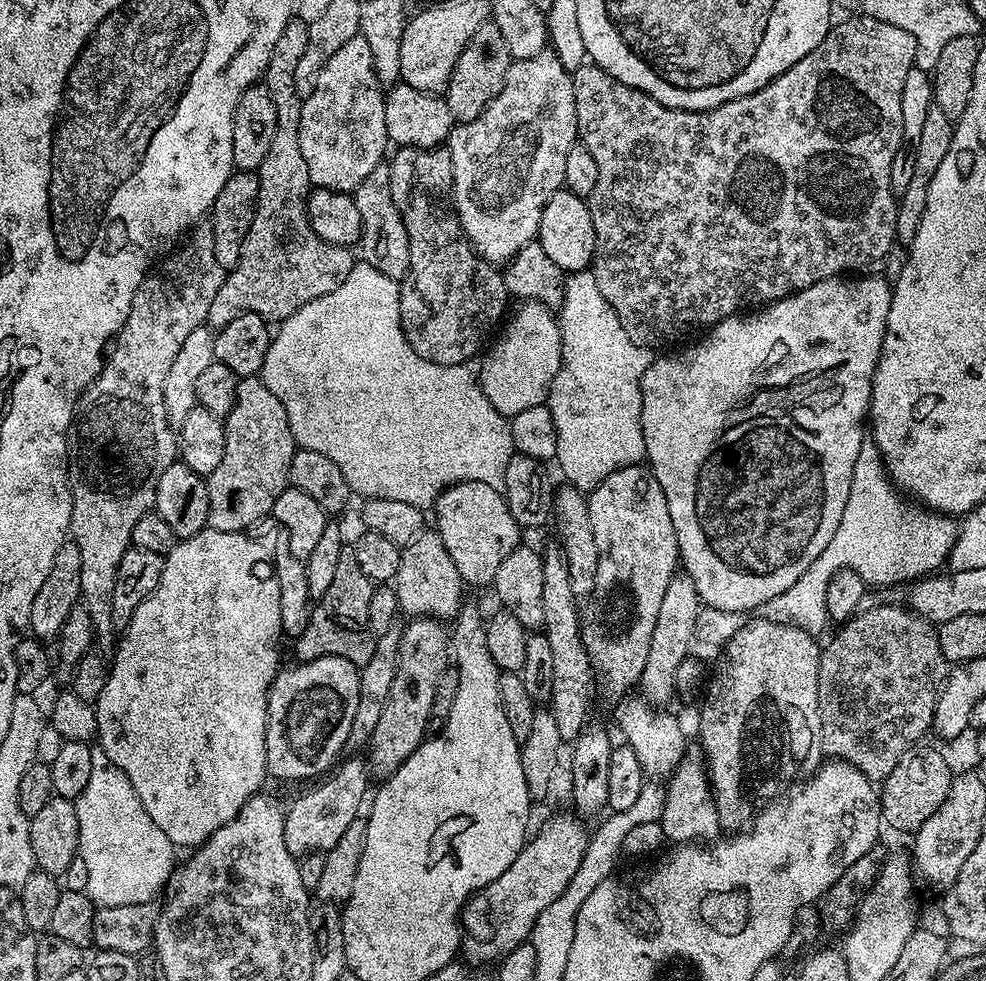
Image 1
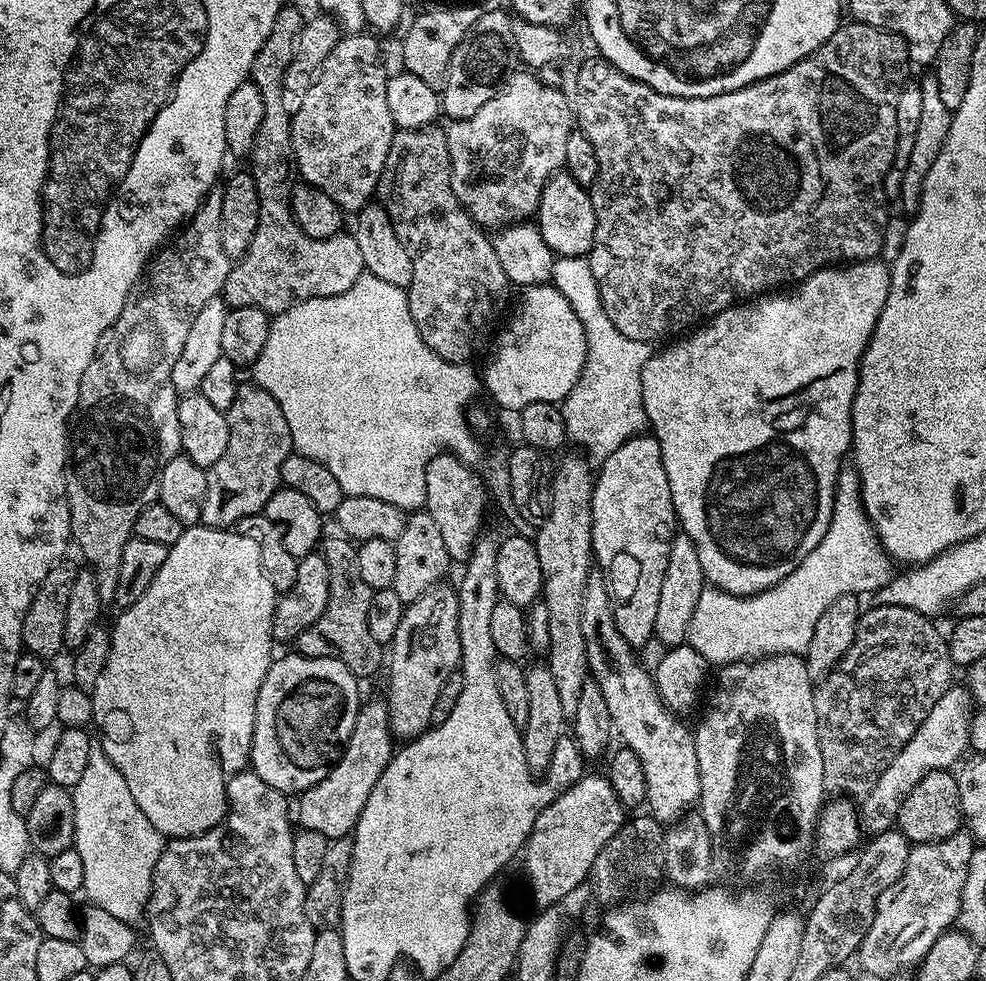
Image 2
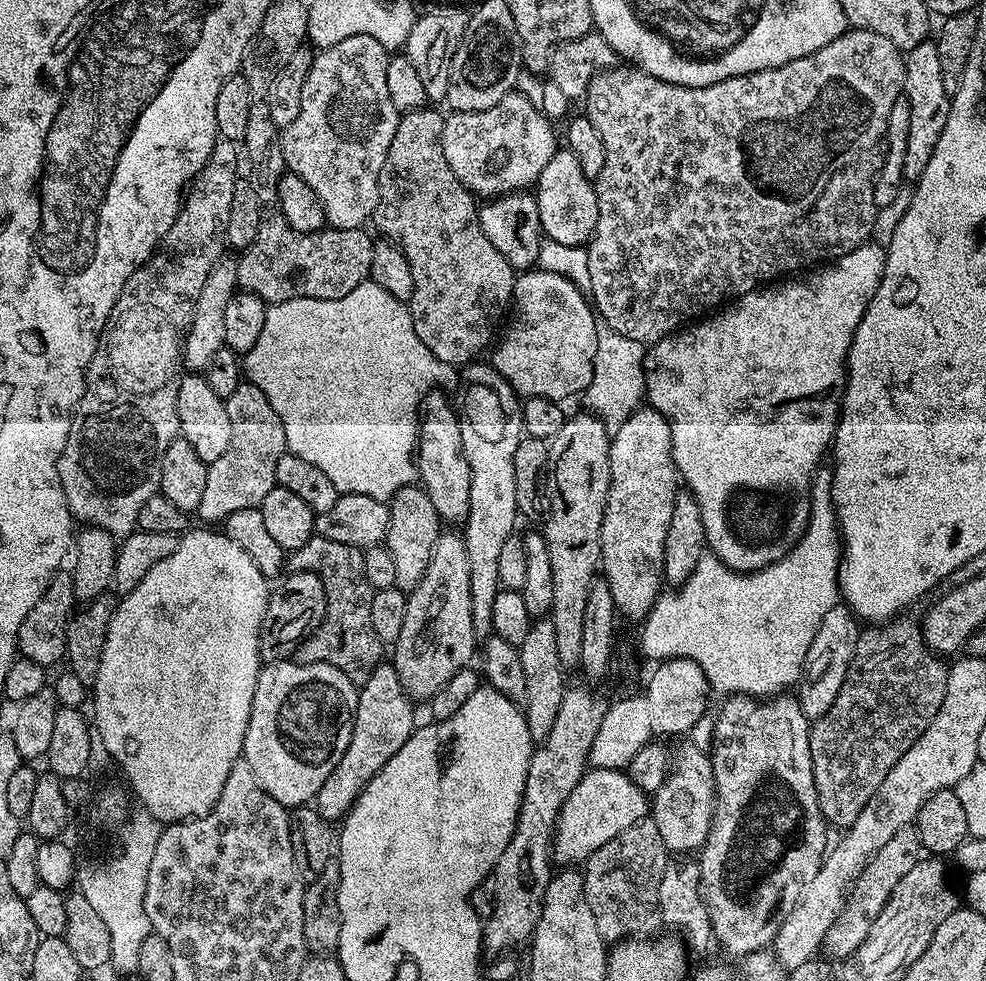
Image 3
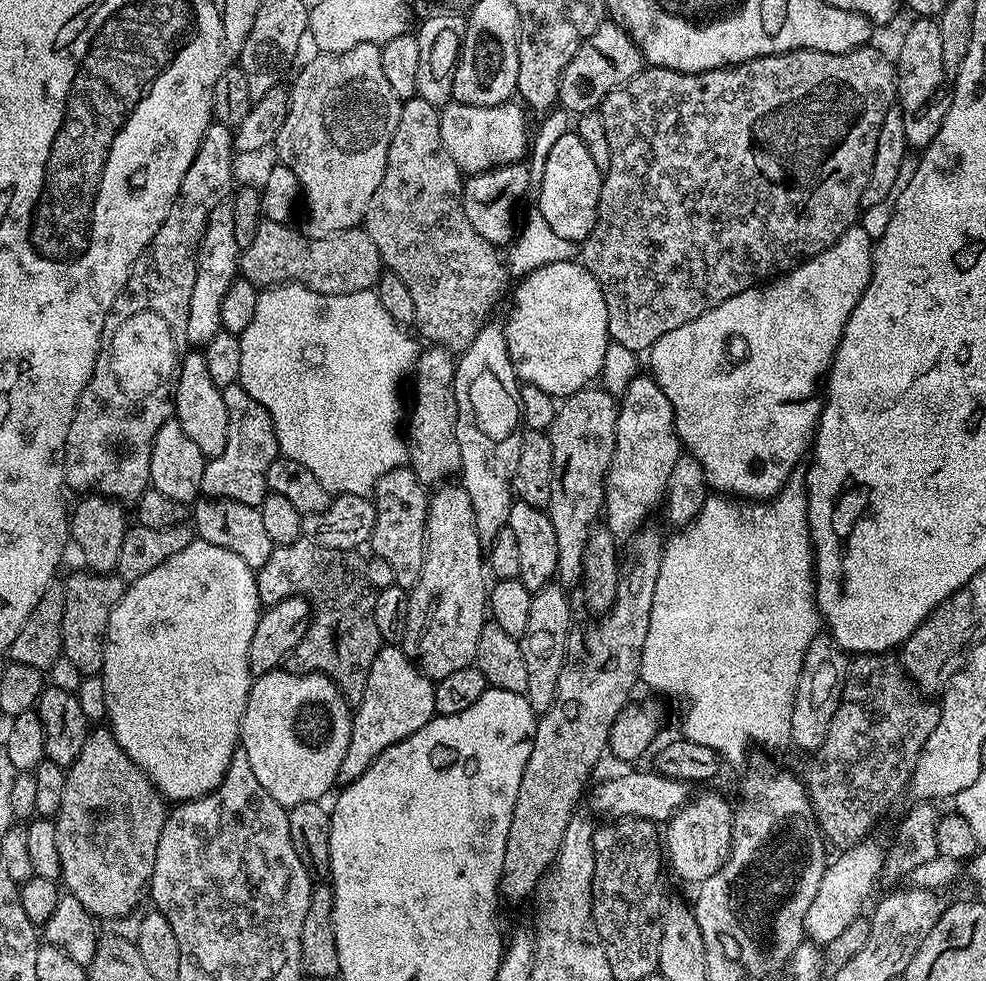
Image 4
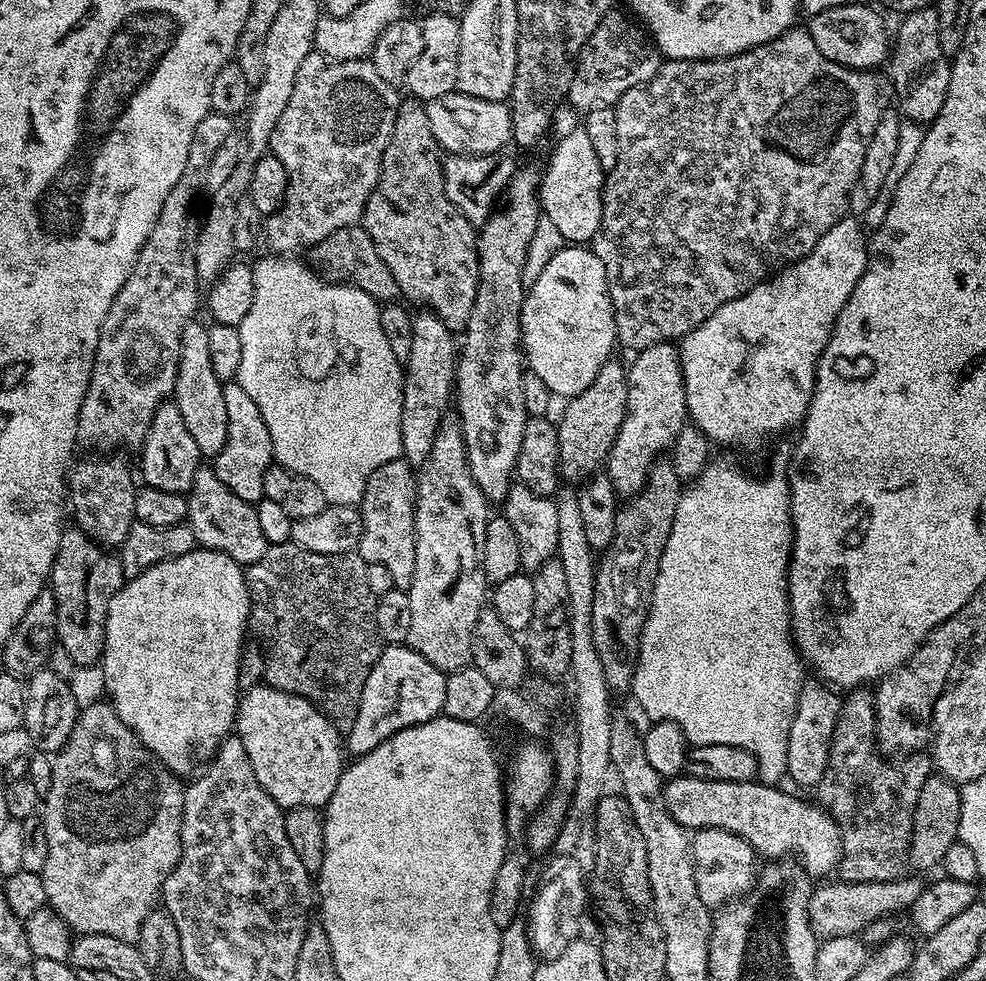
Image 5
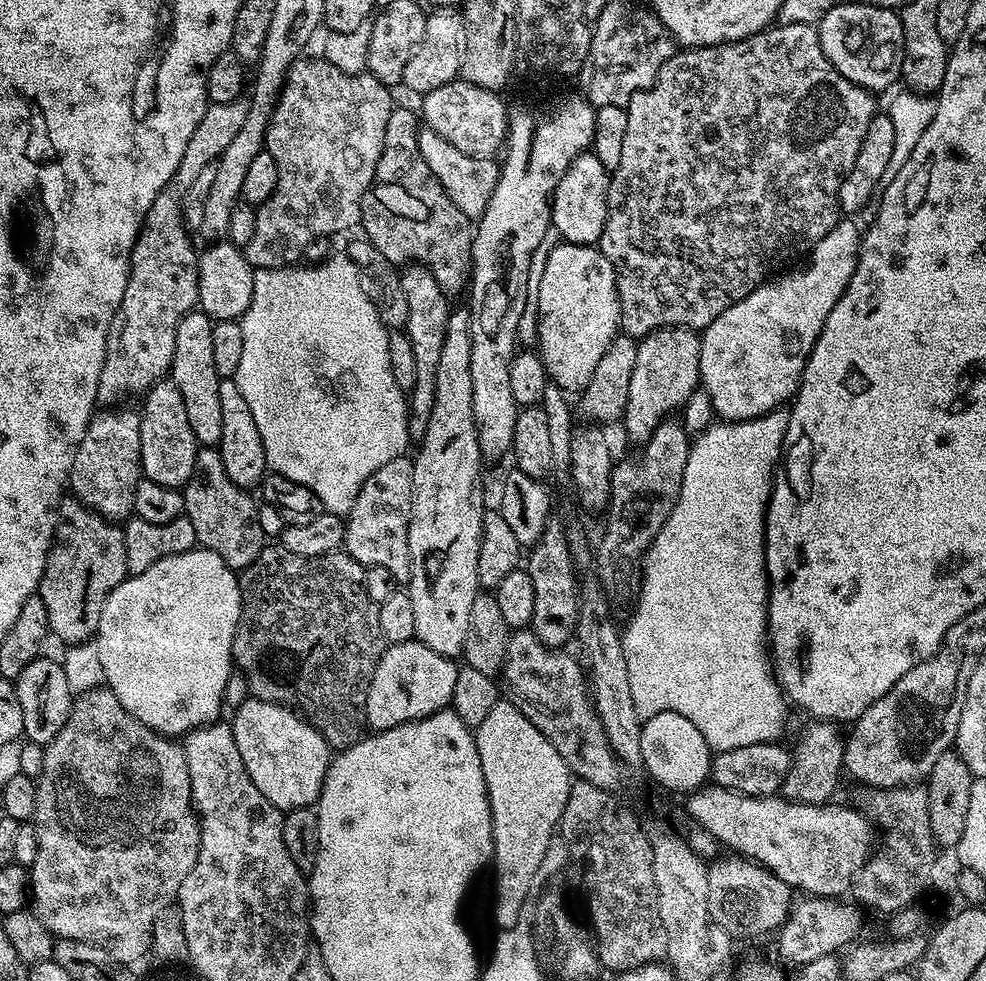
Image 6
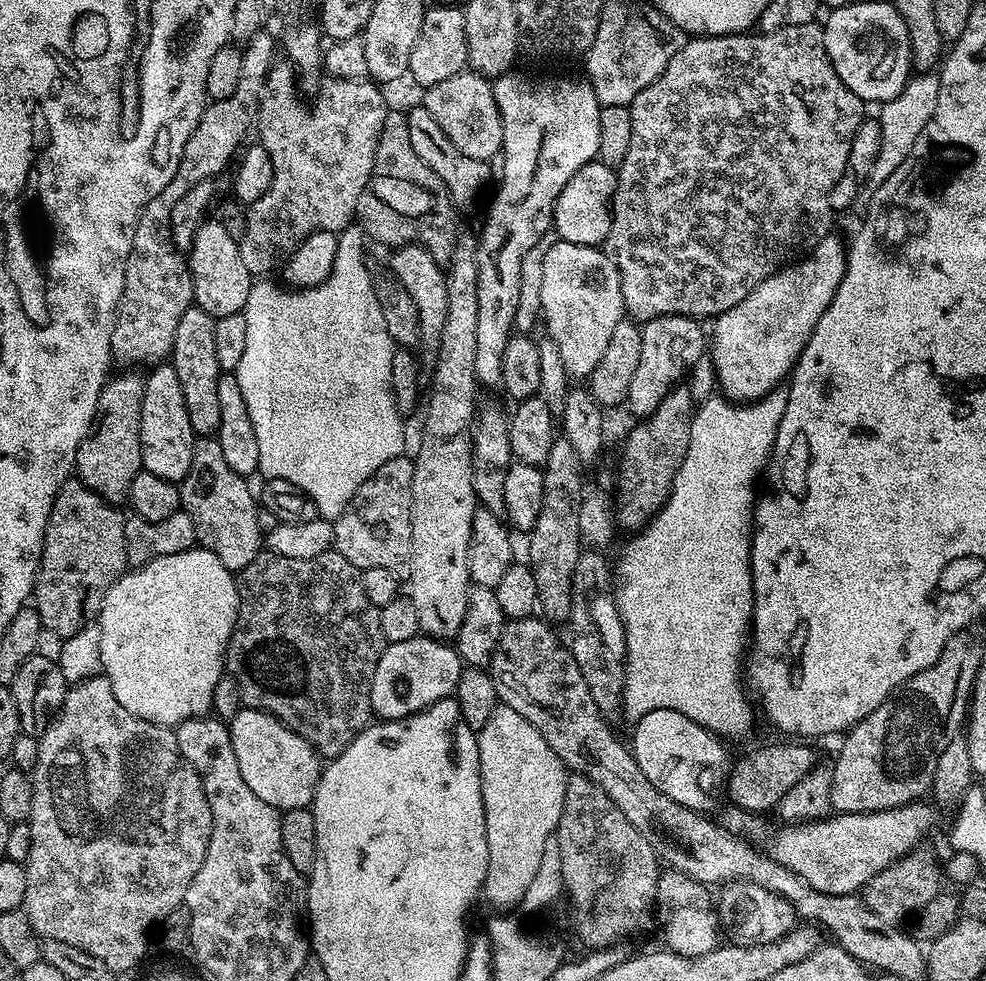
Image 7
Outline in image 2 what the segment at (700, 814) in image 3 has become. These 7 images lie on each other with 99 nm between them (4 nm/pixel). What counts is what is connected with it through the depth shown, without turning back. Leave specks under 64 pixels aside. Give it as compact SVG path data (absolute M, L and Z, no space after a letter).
M599 570L589 572L586 578L586 590L582 596L582 638L586 638L586 658L590 676L596 680L601 687L603 697L606 698L615 735L624 739L621 740L623 747L634 750L634 754L638 754L638 760L642 762L642 770L646 770L647 811L665 826L679 821L691 809L688 807L691 804L693 807L700 798L696 738L693 729L687 728L683 724L684 720L664 704L656 688L656 681L653 680L653 673L649 669L644 669L643 662L636 657L639 656L637 649L633 648L630 642L626 642L626 638L622 638L614 622L614 610L610 602L606 578Z

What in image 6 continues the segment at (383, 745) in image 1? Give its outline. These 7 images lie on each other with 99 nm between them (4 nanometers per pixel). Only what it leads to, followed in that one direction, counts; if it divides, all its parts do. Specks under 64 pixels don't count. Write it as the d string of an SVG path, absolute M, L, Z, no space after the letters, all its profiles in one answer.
M453 307L446 322L434 410L426 434L414 452L412 517L408 527L412 576L406 585L414 602L415 639L443 656L459 657L464 651L470 610L480 591L478 546L486 505L480 489L480 443L474 418L474 378L470 378L470 314L467 307Z

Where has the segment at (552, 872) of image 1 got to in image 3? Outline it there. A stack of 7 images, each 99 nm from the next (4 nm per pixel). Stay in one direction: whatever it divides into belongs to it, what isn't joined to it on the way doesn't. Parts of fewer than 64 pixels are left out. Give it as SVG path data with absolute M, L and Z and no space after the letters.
M593 767L585 771L583 778L570 790L566 802L562 802L562 810L556 819L556 833L552 835L552 854L555 863L560 866L580 866L598 850L598 846L606 846L610 838L618 838L622 830L630 830L640 820L645 819L650 812L649 793L643 792L628 777L627 771L621 769L600 769Z

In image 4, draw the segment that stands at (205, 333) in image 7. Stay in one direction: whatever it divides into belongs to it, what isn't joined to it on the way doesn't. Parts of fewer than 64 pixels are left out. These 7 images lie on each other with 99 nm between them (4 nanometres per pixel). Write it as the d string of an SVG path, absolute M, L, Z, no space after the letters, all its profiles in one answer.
M188 351L183 353L180 361L180 371L176 373L176 383L174 385L174 419L182 426L182 430L186 430L188 437L198 445L198 450L202 450L205 458L213 460L214 458L218 458L218 454L222 454L222 450L226 450L226 430L228 429L226 402L224 401L223 391L218 386L214 386L214 381L210 378L210 373L206 371L206 358L203 351Z

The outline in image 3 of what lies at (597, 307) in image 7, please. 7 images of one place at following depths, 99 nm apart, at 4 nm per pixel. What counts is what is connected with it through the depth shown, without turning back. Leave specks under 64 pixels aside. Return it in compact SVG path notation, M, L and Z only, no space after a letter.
M524 270L517 275L516 285L512 287L511 307L514 309L511 313L512 321L509 322L500 345L499 340L495 345L496 353L490 357L492 367L498 370L498 374L502 374L502 378L506 378L506 382L521 398L537 396L564 402L567 396L579 397L592 377L594 354L598 346L598 317L589 297L574 282L558 274Z

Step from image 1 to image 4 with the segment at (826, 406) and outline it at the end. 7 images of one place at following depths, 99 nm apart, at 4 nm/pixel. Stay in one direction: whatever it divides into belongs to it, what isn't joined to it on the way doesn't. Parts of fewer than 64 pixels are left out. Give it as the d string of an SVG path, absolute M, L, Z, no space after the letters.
M853 226L838 238L826 250L822 250L816 256L811 256L775 278L761 283L754 288L748 288L742 294L734 294L734 298L726 298L718 306L706 310L698 318L686 322L686 326L678 326L678 330L670 330L670 334L662 334L658 342L654 342L646 359L652 363L650 375L653 380L662 386L662 394L670 398L670 406L674 410L676 419L676 433L680 435L680 443L698 462L702 462L702 470L706 474L706 482L713 493L723 494L729 498L743 498L748 502L763 502L771 500L773 496L779 494L781 488L790 478L790 474L797 471L800 459L809 455L816 431L816 423L820 420L820 412L824 409L822 399L822 381L826 373L832 366L832 359L836 353L838 342L846 330L846 322L858 306L858 298L866 290L866 286L872 277L872 250L874 239L866 234L866 230L860 226Z

